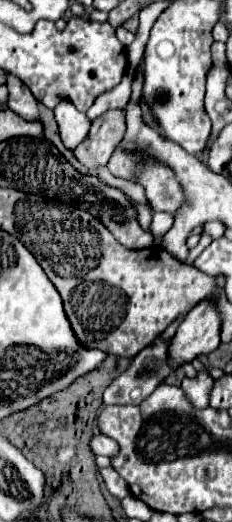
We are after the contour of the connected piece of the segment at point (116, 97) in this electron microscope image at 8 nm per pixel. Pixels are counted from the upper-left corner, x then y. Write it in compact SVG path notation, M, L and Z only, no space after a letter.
M143 44L131 45L129 49L131 49L131 51L129 51L129 54L128 54L128 48L126 52L127 52L127 62L129 64L130 69L128 69L128 66L127 66L125 76L123 76L123 80L121 80L121 82L119 82L119 84L117 84L117 86L113 88L113 90L109 90L109 92L103 92L103 94L101 94L101 96L99 96L99 98L95 100L95 104L93 104L93 106L91 106L89 110L87 110L87 118L89 118L89 120L93 120L93 118L97 118L97 114L101 114L101 112L105 112L105 110L109 110L109 108L125 108L125 104L129 102L129 96L131 96L132 82L134 78L133 70L138 66L139 62L143 58L143 50L141 55L141 49L144 49L144 45Z

